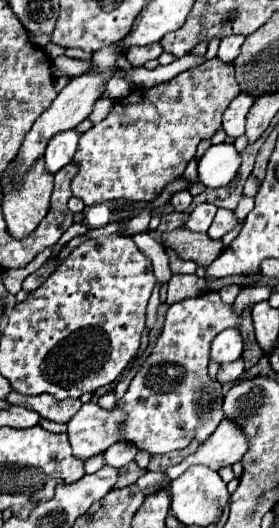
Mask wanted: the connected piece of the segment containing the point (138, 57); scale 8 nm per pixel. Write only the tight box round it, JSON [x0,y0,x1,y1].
[125,42,161,66]

